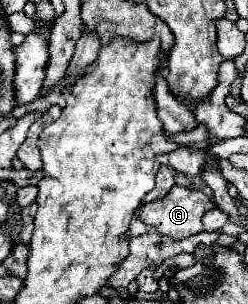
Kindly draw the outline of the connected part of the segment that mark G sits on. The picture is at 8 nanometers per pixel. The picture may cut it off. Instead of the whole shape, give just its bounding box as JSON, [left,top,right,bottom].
[139,184,215,238]

